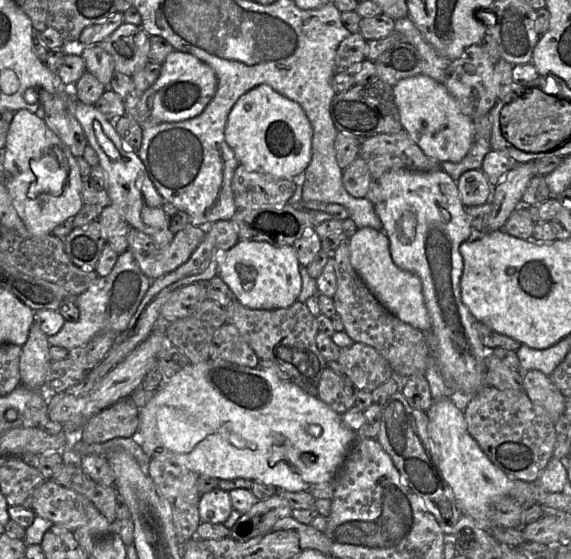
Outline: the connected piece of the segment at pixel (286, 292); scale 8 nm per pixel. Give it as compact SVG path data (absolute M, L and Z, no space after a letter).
M239 240L218 257L217 276L245 307L274 310L287 308L297 301L302 288L299 266L292 245L275 246L264 241Z

